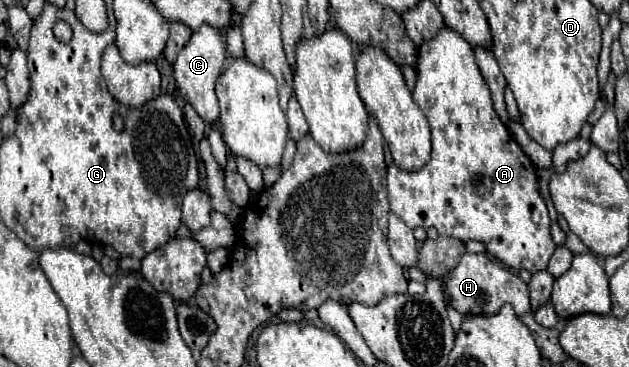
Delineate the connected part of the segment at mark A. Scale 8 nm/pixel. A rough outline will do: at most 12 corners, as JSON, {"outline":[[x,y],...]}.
{"outline":[[418,46],[431,158],[388,168],[410,228],[546,270],[536,166],[498,118],[472,46]]}

